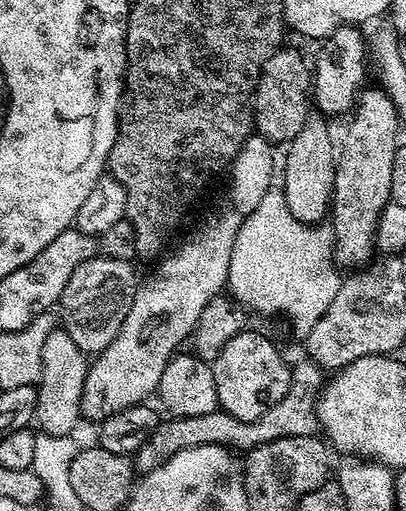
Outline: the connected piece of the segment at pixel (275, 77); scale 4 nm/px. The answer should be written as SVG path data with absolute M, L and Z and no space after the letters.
M294 49L275 51L260 70L251 102L255 132L274 145L287 144L298 135L310 114L312 71L308 61Z

